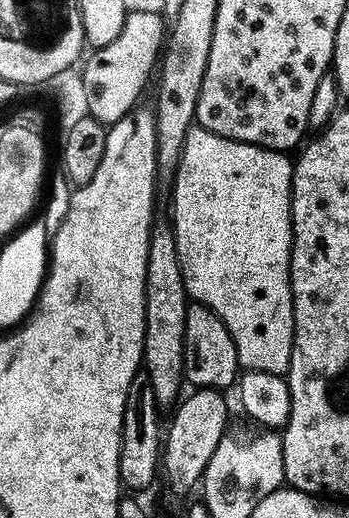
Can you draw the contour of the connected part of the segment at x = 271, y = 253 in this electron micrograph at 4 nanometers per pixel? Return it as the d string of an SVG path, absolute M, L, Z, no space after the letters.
M195 124L184 140L184 152L172 183L172 225L187 295L224 320L236 344L239 367L281 376L290 368L294 347L294 305L290 287L290 249L294 243L290 219L293 175L294 163L283 151L228 140Z

